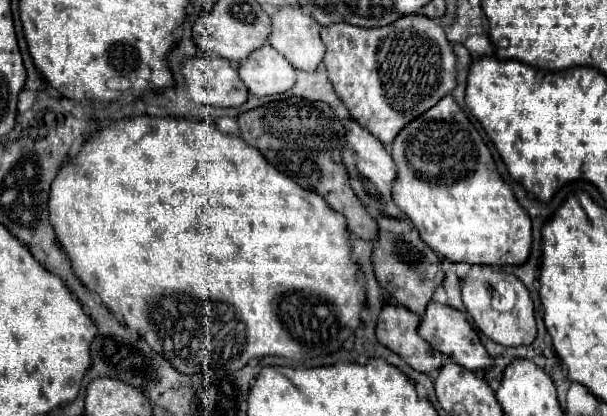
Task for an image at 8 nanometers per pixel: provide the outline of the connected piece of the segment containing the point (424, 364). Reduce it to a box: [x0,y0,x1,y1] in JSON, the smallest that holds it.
[376,305,444,373]

